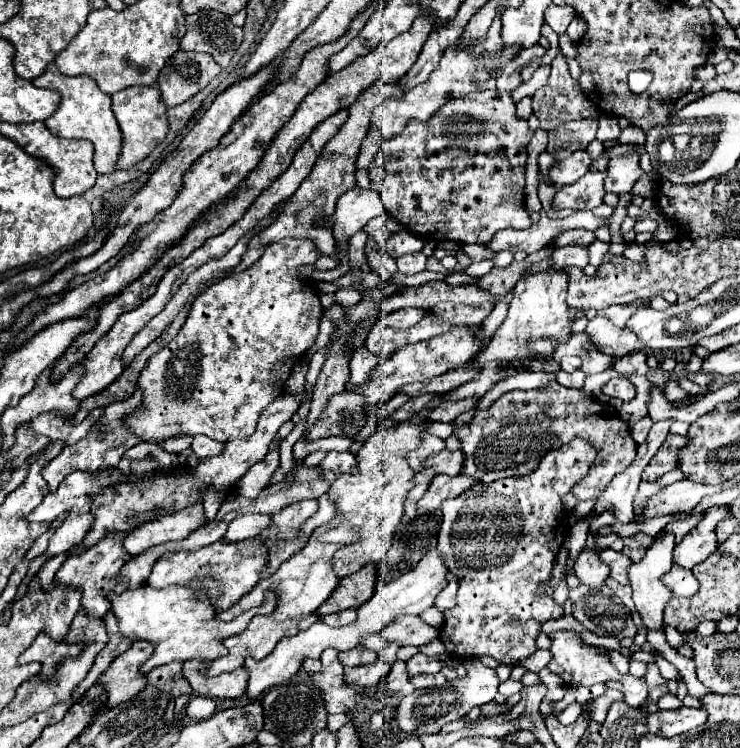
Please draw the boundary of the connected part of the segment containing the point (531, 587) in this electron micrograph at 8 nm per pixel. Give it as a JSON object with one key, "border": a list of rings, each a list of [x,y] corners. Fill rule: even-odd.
{"border":[[[575,439],[547,453],[531,475],[505,477],[487,485],[473,483],[467,493],[443,501],[443,523],[439,529],[437,547],[445,557],[449,571],[459,577],[457,605],[443,611],[445,623],[439,633],[439,639],[443,641],[451,657],[471,659],[479,655],[489,655],[505,665],[521,663],[537,651],[535,641],[541,633],[541,625],[549,619],[563,617],[563,607],[555,603],[545,591],[541,591],[541,585],[551,579],[555,557],[565,541],[569,519],[561,505],[561,497],[569,493],[581,477],[587,475],[593,459],[595,449],[587,441]]]}

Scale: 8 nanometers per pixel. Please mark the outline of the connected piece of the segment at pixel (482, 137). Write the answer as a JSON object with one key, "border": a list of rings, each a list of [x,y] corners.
{"border":[[[487,89],[487,91],[477,91],[477,93],[471,93],[469,97],[461,97],[461,99],[451,99],[447,101],[429,121],[415,121],[415,123],[409,123],[409,127],[405,127],[405,131],[395,137],[389,145],[393,151],[393,155],[397,157],[387,157],[383,159],[383,145],[379,149],[379,153],[375,155],[375,159],[371,161],[369,165],[369,177],[371,177],[371,183],[373,183],[373,189],[381,195],[383,199],[383,207],[385,211],[403,225],[403,229],[407,231],[413,231],[417,237],[423,237],[423,239],[431,239],[431,241],[455,241],[459,245],[467,245],[467,243],[485,243],[485,241],[491,241],[491,237],[499,231],[499,229],[527,229],[531,227],[531,219],[525,211],[525,161],[527,161],[527,153],[525,153],[525,145],[531,141],[531,135],[533,131],[527,129],[527,121],[523,119],[517,119],[515,117],[515,101],[511,99],[509,93],[505,91],[497,91],[497,89]]]}

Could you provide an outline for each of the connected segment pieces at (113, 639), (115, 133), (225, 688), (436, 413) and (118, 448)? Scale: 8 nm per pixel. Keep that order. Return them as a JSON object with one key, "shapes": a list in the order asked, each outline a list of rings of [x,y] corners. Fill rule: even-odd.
{"shapes":[[[[111,611],[105,615],[103,621],[105,621],[105,629],[107,629],[109,641],[107,641],[107,645],[99,651],[99,655],[97,655],[97,659],[95,659],[91,671],[89,671],[87,677],[83,679],[83,683],[77,685],[77,693],[81,693],[81,695],[83,695],[89,687],[93,687],[93,685],[97,683],[97,679],[101,677],[101,673],[111,665],[111,661],[113,661],[119,653],[127,651],[127,649],[131,647],[131,643],[133,643],[131,639],[123,639],[123,637],[119,635],[117,621],[115,621],[115,615],[113,615]]],[[[49,63],[49,67],[43,71],[43,75],[33,79],[33,83],[37,87],[49,87],[61,95],[61,103],[59,103],[57,111],[49,119],[45,119],[47,129],[53,135],[59,135],[65,139],[89,139],[95,145],[93,163],[95,163],[97,173],[115,171],[115,161],[121,151],[121,129],[117,127],[117,119],[111,109],[111,97],[105,95],[91,77],[63,75],[53,63]]],[[[187,661],[183,663],[183,677],[191,683],[193,691],[211,699],[237,699],[247,689],[247,669],[239,667],[231,673],[221,673],[217,677],[201,675],[203,661]]],[[[461,399],[461,401],[453,401],[453,403],[441,403],[437,409],[431,411],[431,421],[436,422],[452,422],[459,413],[465,413],[469,409],[473,409],[473,405],[477,403],[477,399]]],[[[137,389],[127,401],[119,401],[119,403],[107,405],[107,409],[105,409],[101,421],[91,427],[91,431],[87,433],[85,439],[81,439],[79,443],[75,443],[75,445],[71,445],[71,447],[63,447],[63,451],[61,451],[47,467],[43,467],[43,473],[41,473],[43,479],[45,479],[47,485],[49,485],[49,491],[55,491],[55,489],[59,487],[59,483],[61,483],[69,473],[73,473],[73,471],[97,473],[99,469],[105,469],[105,467],[117,467],[117,463],[121,461],[121,455],[123,455],[129,447],[133,447],[135,443],[139,443],[137,437],[133,437],[127,429],[123,429],[123,421],[121,421],[121,417],[125,417],[127,413],[131,413],[133,409],[137,409],[139,403],[141,403],[141,391]],[[99,429],[105,431],[105,439],[103,439],[103,441],[97,439]]]]}

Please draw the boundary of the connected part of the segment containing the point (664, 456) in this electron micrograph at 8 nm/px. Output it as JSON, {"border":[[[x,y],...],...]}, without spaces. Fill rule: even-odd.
{"border":[[[667,435],[665,443],[661,445],[661,449],[655,453],[655,457],[651,459],[651,463],[649,463],[647,469],[643,471],[643,481],[653,481],[653,479],[657,479],[659,475],[675,469],[675,467],[677,467],[675,455],[677,455],[677,451],[679,451],[685,443],[687,443],[685,437]]]}

